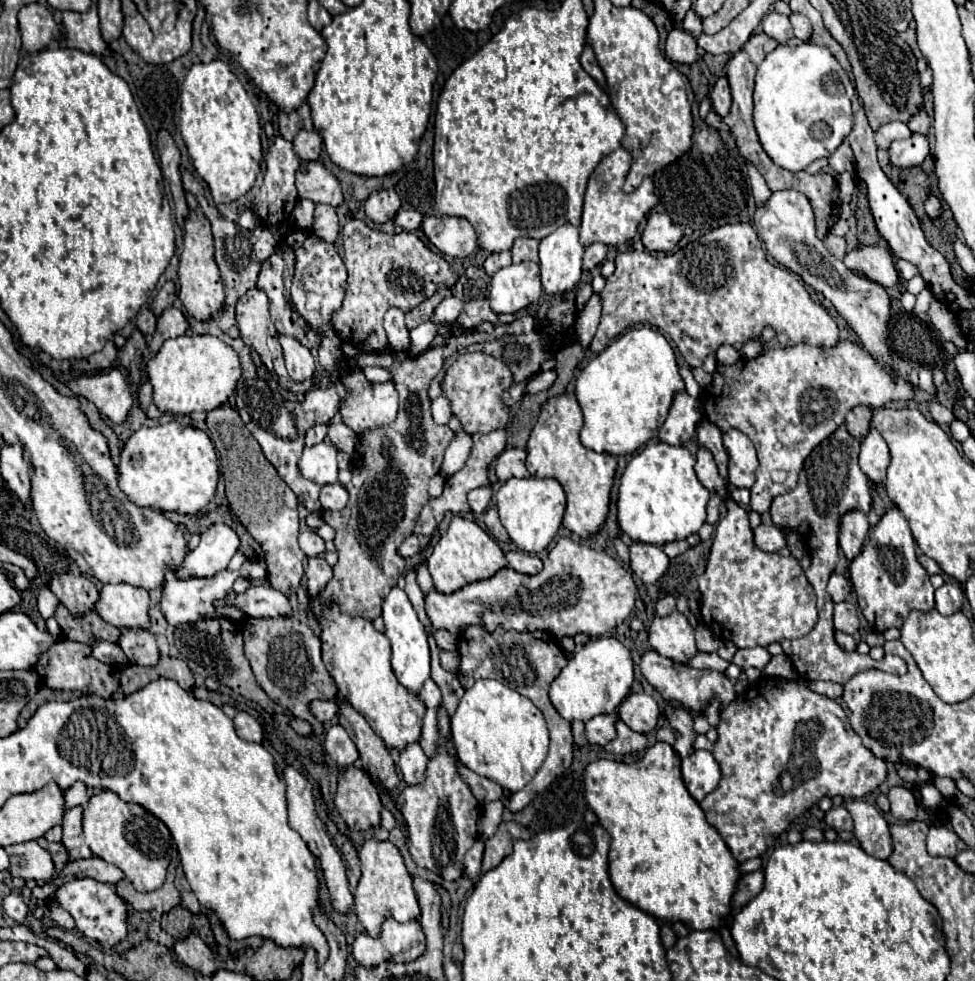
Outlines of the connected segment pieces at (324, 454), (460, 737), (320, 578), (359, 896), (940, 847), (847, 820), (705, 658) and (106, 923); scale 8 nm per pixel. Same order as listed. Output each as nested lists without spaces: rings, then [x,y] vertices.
[[[329,443],[307,447],[299,459],[301,475],[317,485],[337,483],[337,449]]]
[[[477,679],[475,685],[465,691],[455,715],[451,717],[451,731],[459,761],[507,791],[523,789],[547,757],[549,729],[543,713],[533,705],[533,701],[497,679]]]
[[[311,557],[305,569],[305,593],[309,597],[321,593],[331,577],[333,577],[333,569],[327,565],[327,561],[323,557]]]
[[[369,839],[363,843],[359,851],[359,859],[361,859],[363,875],[355,891],[355,913],[357,913],[357,919],[363,923],[365,931],[371,937],[379,937],[381,925],[387,917],[393,917],[399,923],[419,919],[419,905],[413,891],[413,879],[403,863],[399,849],[389,841]]]
[[[931,827],[927,835],[927,851],[935,857],[955,857],[957,855],[957,835],[947,827]]]
[[[833,807],[827,811],[825,815],[825,821],[831,829],[835,829],[837,833],[839,831],[853,831],[853,825],[851,825],[851,815],[845,807]]]
[[[697,653],[691,661],[689,661],[691,667],[695,669],[715,669],[715,671],[725,671],[729,667],[729,661],[721,659],[717,653]]]
[[[75,879],[61,885],[53,897],[73,919],[77,931],[81,931],[87,939],[99,943],[105,951],[113,949],[127,937],[127,919],[129,919],[129,905],[123,897],[117,895],[115,887],[109,883],[99,883],[95,879]]]

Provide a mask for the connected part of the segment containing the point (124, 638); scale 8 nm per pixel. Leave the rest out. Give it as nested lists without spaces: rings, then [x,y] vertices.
[[[127,629],[127,631],[123,631],[119,645],[125,651],[129,663],[153,667],[159,661],[159,649],[155,643],[155,635],[151,631]]]

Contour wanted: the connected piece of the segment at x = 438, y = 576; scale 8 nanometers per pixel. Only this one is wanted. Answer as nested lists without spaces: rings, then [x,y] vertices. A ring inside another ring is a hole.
[[[453,517],[447,533],[439,539],[431,557],[427,559],[427,565],[429,565],[429,573],[433,577],[435,589],[449,595],[469,583],[493,577],[499,569],[507,565],[507,561],[499,545],[477,523],[463,517]]]

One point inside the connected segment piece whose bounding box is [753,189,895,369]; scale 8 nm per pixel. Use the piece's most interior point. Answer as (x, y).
(786, 223)

